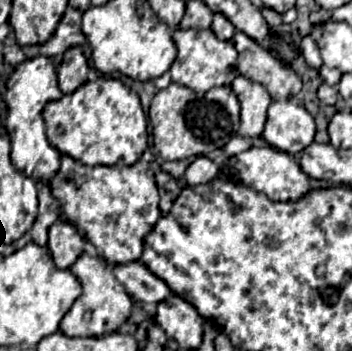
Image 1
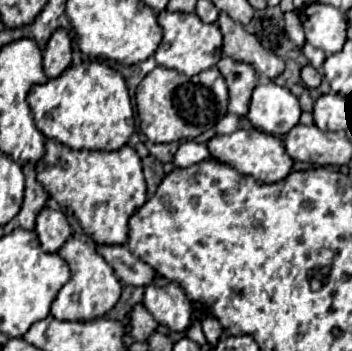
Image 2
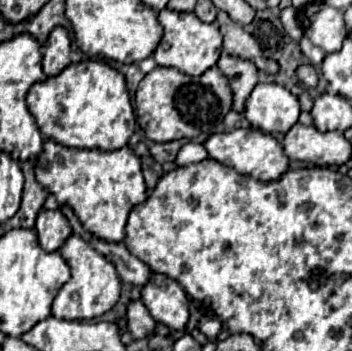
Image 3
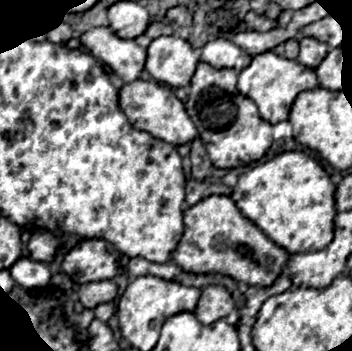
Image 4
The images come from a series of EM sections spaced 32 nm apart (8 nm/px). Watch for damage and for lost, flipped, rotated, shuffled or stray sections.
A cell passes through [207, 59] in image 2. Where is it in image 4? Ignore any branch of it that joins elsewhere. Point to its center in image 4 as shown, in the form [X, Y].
[272, 84]

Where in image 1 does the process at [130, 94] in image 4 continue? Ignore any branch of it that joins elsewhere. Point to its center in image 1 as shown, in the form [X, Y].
[277, 174]

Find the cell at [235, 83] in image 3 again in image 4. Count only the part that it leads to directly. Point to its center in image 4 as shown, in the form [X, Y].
[219, 55]

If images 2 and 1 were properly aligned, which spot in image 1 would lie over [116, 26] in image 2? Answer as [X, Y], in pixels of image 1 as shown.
[131, 42]

